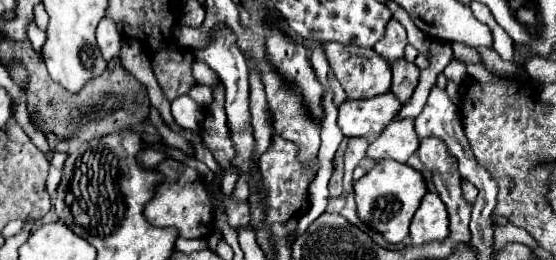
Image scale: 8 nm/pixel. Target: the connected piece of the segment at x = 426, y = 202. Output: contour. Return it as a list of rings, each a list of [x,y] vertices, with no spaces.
[[[427,192],[419,210],[411,220],[411,244],[423,244],[429,240],[443,240],[449,234],[447,208],[437,192]]]

